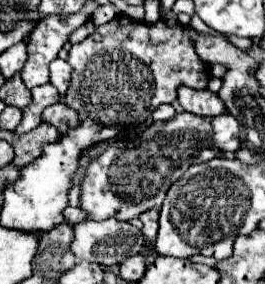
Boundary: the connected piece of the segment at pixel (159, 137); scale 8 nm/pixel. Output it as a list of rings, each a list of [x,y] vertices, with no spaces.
[[[179,112],[169,122],[153,122],[141,134],[109,146],[89,164],[87,178],[81,184],[81,208],[89,212],[89,220],[133,220],[145,210],[159,210],[165,190],[169,190],[191,164],[221,156],[221,152],[213,148],[213,128],[209,122],[209,118]]]

